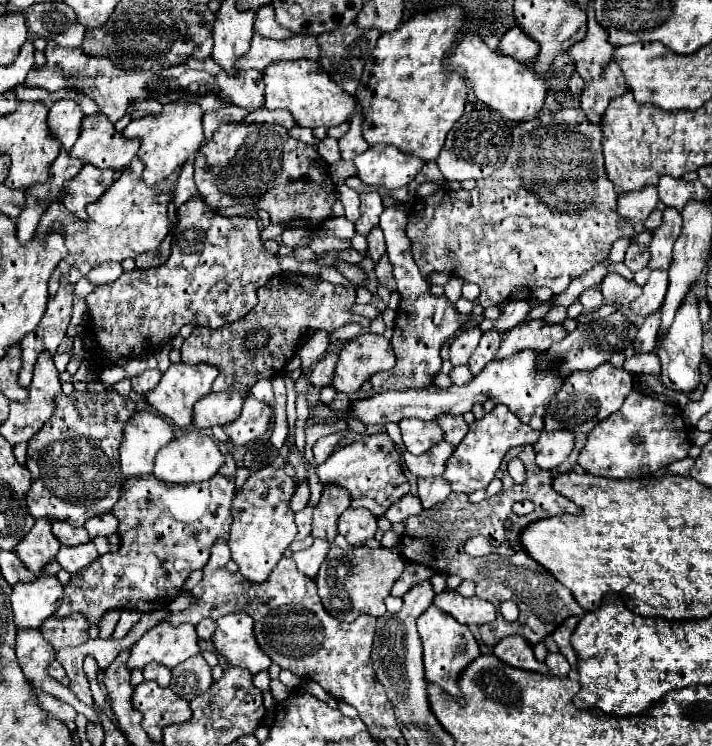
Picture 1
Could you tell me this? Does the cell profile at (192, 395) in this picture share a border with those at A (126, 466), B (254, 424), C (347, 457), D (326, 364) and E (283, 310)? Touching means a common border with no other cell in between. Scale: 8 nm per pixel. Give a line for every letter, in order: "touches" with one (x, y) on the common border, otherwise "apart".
A: touches (163, 416)
B: apart
C: apart
D: apart
E: touches (209, 365)

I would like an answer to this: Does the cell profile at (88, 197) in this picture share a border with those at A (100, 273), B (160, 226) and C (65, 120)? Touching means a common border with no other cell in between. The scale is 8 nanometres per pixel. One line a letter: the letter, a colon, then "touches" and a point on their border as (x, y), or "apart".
A: apart
B: touches (86, 207)
C: apart

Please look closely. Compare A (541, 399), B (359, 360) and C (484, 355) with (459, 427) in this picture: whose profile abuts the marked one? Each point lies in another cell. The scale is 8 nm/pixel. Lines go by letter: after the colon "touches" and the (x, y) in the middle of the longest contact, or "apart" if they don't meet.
A: touches (449, 414)
B: apart
C: apart

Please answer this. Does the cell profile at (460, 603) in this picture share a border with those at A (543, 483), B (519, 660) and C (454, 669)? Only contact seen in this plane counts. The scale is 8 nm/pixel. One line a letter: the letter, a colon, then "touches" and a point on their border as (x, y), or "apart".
A: touches (486, 600)
B: apart
C: touches (449, 615)

